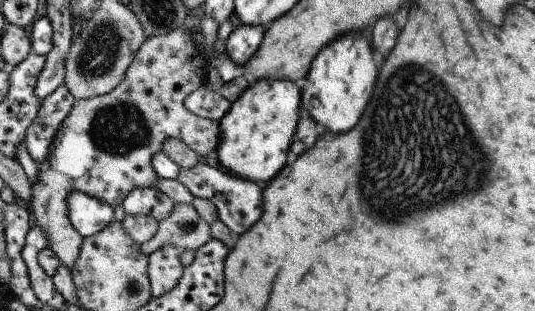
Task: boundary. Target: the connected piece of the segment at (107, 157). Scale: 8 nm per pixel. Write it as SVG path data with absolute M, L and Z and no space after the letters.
M184 24L167 35L147 37L135 53L131 65L127 67L124 81L116 85L113 91L102 96L76 100L51 143L51 153L47 161L38 166L38 177L35 183L31 183L30 205L36 224L46 231L47 239L50 239L50 248L65 267L73 269L83 238L75 231L74 224L70 220L71 193L83 191L87 195L103 199L105 203L115 208L122 205L135 187L156 187L159 177L151 165L151 159L155 153L161 152L161 147L167 139L181 139L198 155L213 158L219 145L219 122L196 116L184 106L189 94L203 88L210 66L209 57L205 56L201 48L193 42L191 32Z

